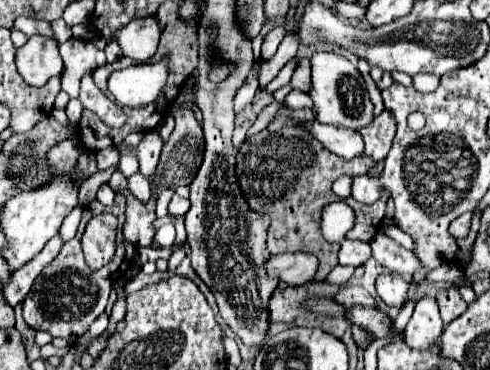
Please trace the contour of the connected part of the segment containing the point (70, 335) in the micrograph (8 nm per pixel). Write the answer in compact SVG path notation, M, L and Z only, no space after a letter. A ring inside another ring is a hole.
M116 196L116 202L112 208L102 206L98 200L94 200L92 204L88 204L82 212L82 224L78 234L66 242L60 250L60 254L52 260L52 264L48 264L42 274L36 278L32 292L26 296L24 300L24 320L30 328L34 330L46 330L50 332L54 338L64 338L68 344L74 344L78 340L78 336L82 336L86 332L86 328L104 312L112 284L128 270L132 256L136 250L132 250L132 246L126 244L124 236L122 236L122 224L124 224L124 196ZM102 212L112 212L120 226L118 226L118 236L116 236L116 258L112 258L108 262L108 266L104 266L98 272L92 272L86 264L84 264L84 254L82 254L82 246L80 246L80 238L82 238L82 228L88 222L90 216L94 214L102 214Z

